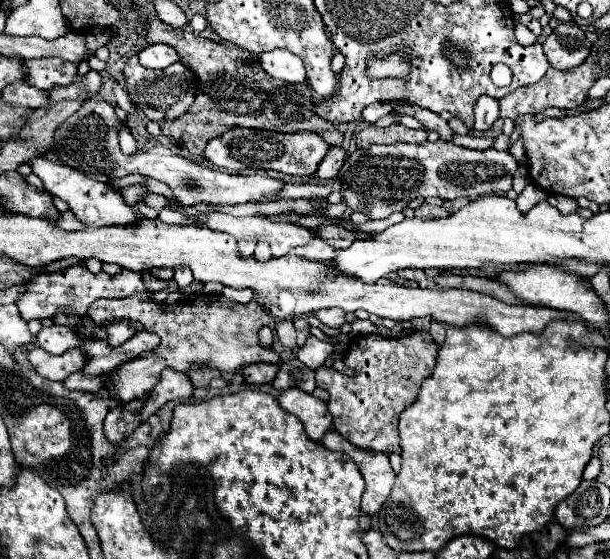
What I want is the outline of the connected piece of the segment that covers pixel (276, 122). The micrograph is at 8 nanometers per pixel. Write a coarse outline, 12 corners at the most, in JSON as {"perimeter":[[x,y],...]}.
{"perimeter":[[146,17],[198,77],[170,135],[194,155],[228,129],[314,131],[308,83],[266,75],[250,51]]}

